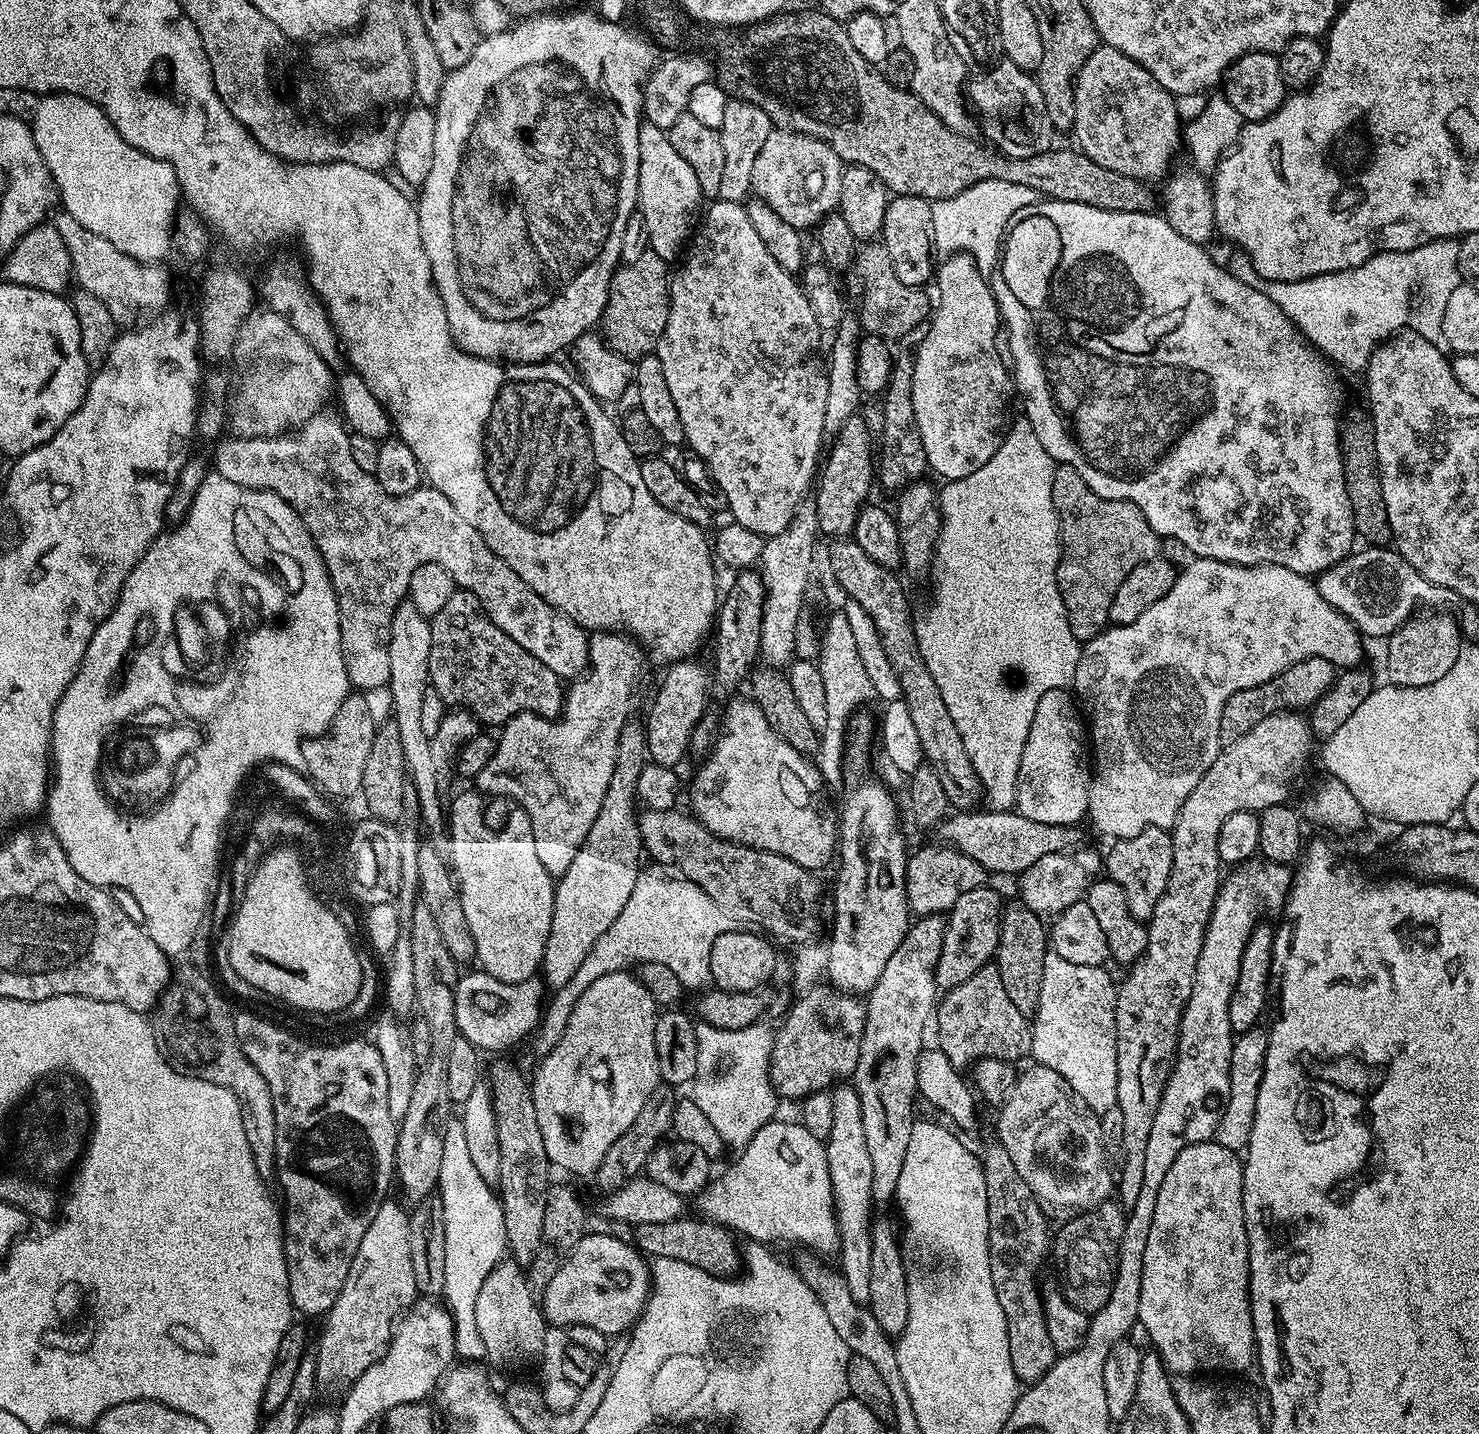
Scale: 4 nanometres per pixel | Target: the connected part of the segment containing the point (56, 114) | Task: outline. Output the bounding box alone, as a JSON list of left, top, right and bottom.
[30,92,178,262]

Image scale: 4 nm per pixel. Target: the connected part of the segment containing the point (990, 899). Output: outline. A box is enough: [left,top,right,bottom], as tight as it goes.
[936,886,1002,990]

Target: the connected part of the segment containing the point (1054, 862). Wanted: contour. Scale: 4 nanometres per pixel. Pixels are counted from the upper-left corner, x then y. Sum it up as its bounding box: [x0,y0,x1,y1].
[1019,847,1102,918]

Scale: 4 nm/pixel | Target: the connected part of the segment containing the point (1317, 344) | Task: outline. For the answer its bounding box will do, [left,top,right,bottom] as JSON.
[1226,240,1462,373]

